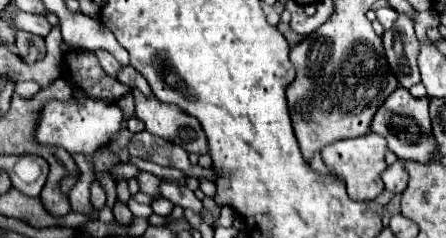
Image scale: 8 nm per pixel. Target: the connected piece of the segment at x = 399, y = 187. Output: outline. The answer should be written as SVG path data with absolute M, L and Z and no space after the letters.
M396 161L394 165L386 167L386 171L382 173L382 181L384 181L388 191L402 193L406 189L406 185L408 185L408 173L404 169L404 163Z

